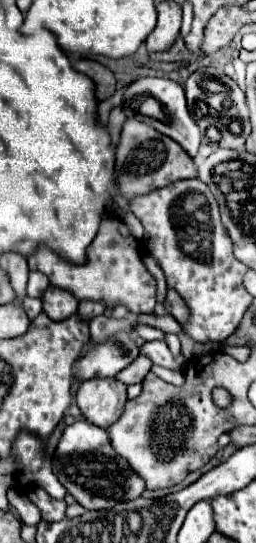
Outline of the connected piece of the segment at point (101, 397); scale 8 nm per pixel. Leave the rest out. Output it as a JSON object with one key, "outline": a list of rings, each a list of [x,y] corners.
{"outline":[[[90,379],[80,385],[76,403],[86,421],[108,429],[118,421],[126,403],[126,385],[118,379]]]}

